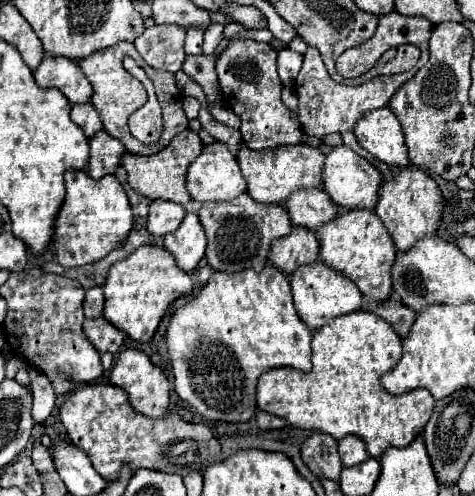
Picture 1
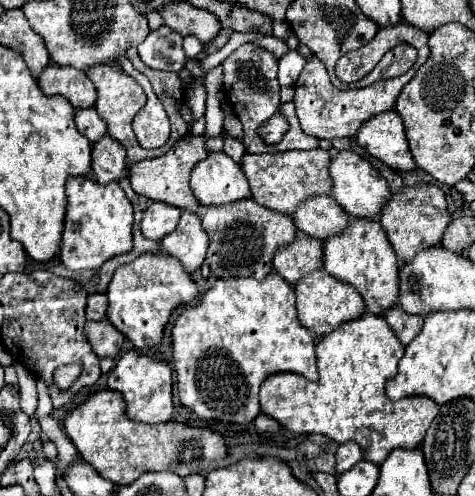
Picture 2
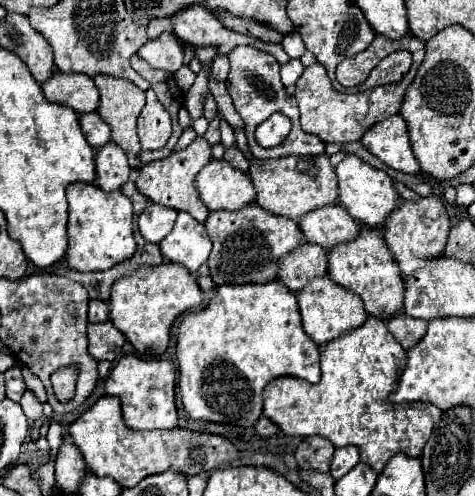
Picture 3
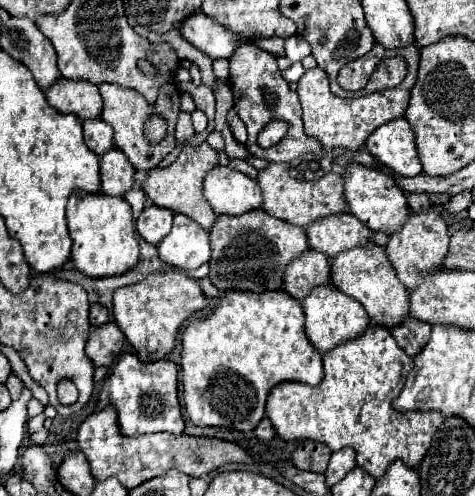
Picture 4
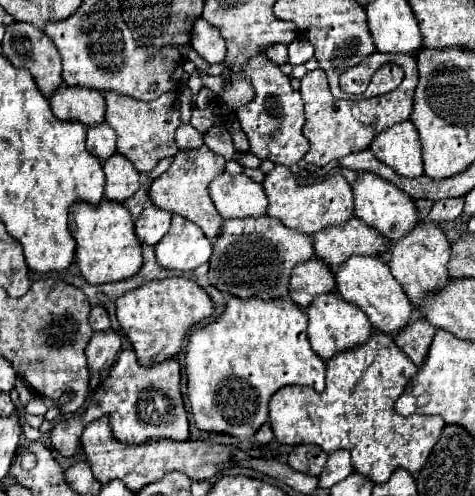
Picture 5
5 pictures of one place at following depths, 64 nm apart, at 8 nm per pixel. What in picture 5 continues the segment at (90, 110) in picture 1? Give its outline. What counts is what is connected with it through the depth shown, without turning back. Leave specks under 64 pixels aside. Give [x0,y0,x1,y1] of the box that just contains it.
[86,122,116,160]

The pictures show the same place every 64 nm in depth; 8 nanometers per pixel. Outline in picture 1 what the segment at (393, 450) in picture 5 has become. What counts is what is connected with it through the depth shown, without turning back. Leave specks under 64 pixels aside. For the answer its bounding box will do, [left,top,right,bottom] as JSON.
[258,310,434,458]

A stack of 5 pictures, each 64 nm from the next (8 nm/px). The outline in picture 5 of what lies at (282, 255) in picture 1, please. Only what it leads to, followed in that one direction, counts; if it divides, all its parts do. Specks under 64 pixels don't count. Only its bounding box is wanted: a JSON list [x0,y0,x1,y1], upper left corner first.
[288,256,336,308]

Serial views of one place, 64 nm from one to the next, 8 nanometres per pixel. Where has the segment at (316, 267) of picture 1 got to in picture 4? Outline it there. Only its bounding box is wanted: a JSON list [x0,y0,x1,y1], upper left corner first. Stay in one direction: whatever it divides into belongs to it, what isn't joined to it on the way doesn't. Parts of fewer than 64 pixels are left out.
[302,284,370,352]

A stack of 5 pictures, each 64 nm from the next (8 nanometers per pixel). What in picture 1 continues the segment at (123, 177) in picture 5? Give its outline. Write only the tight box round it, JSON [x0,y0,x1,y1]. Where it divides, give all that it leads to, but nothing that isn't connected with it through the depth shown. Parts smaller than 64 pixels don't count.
[88,130,126,178]

